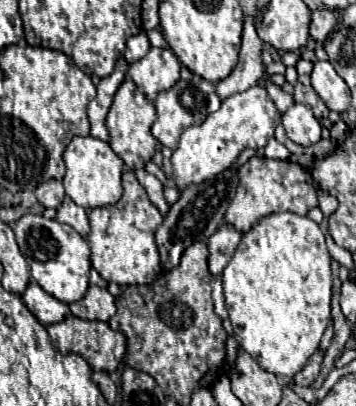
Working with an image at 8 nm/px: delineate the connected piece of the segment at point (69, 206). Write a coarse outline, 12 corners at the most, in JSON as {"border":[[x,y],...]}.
{"border":[[72,198],[58,206],[58,222],[88,236],[88,214]]}

